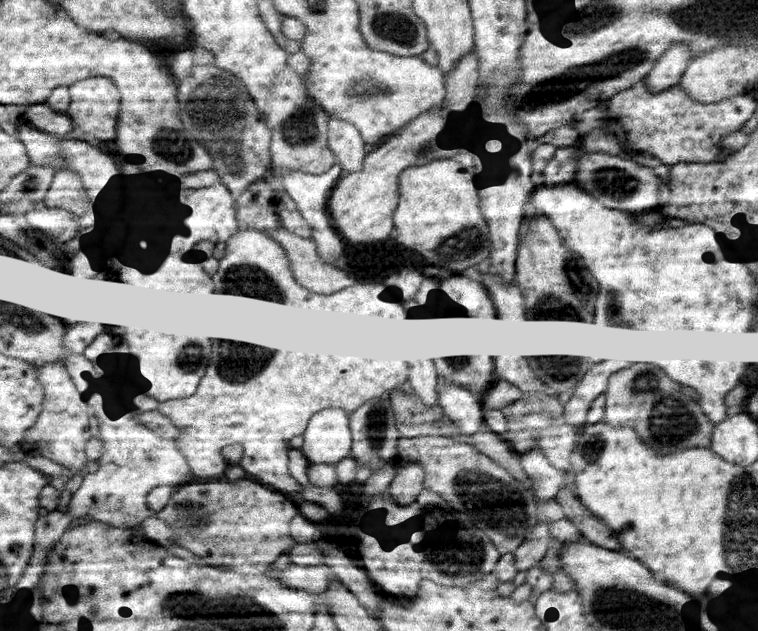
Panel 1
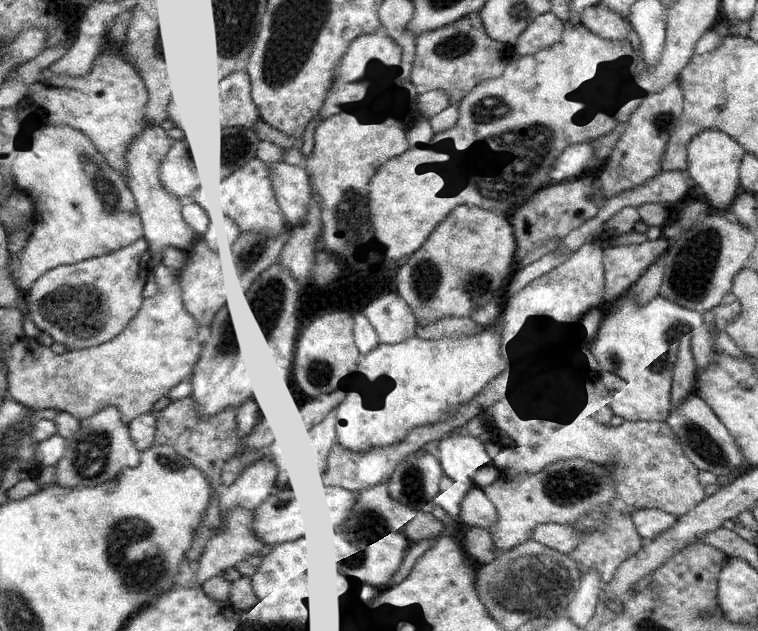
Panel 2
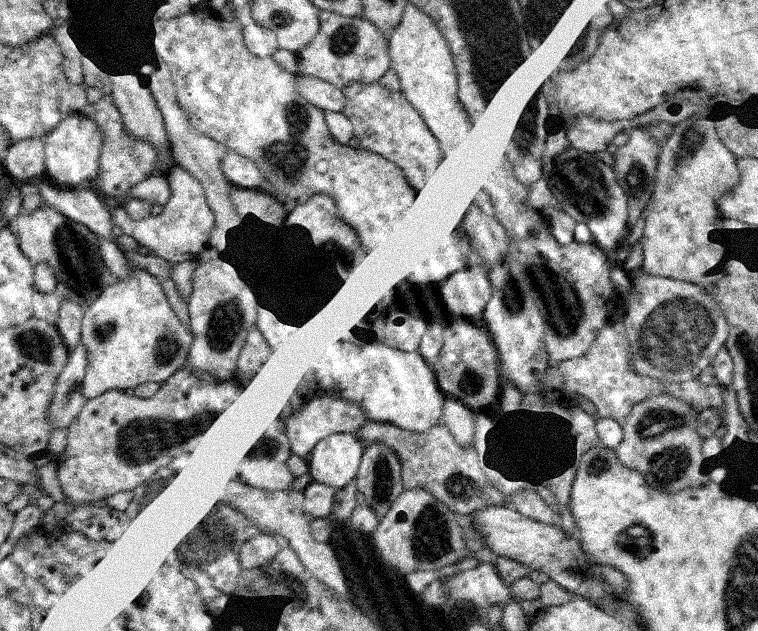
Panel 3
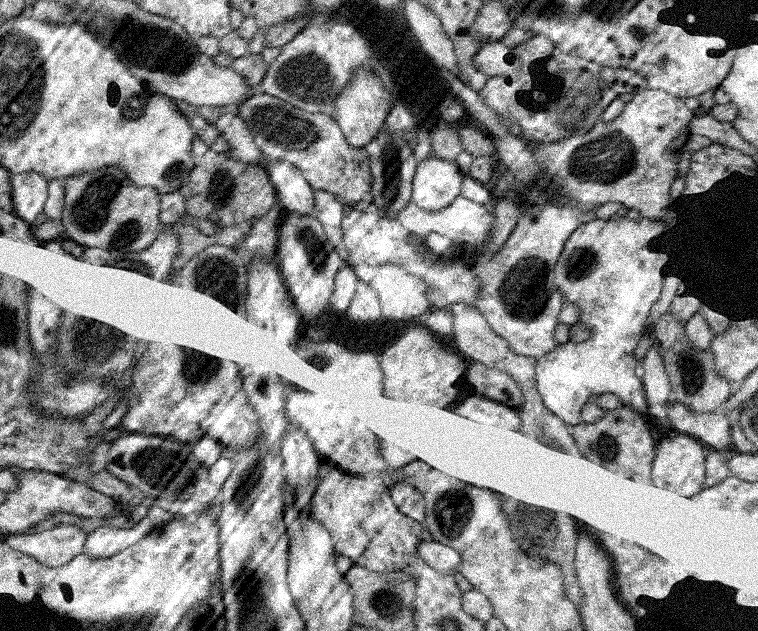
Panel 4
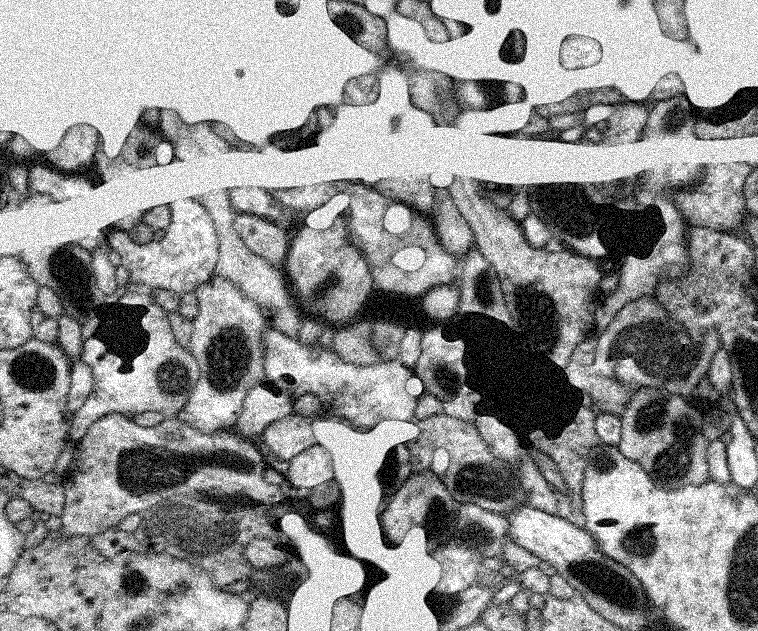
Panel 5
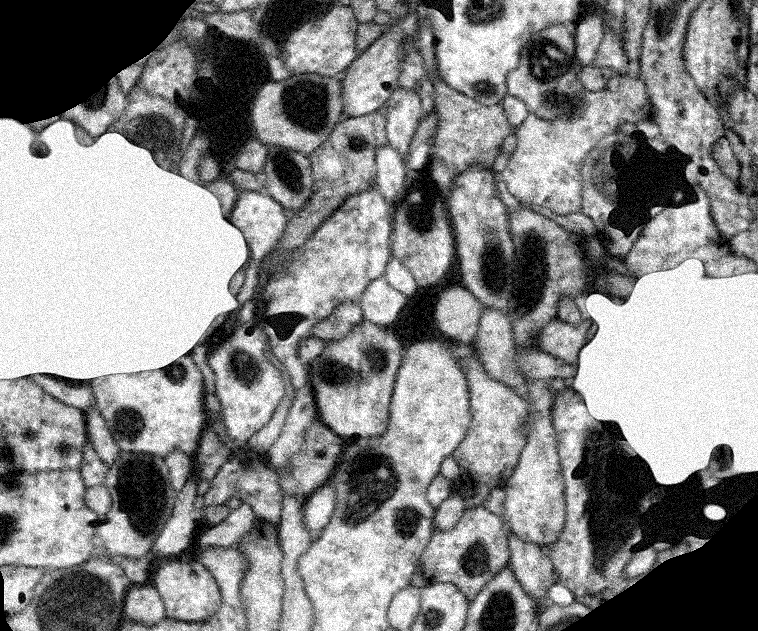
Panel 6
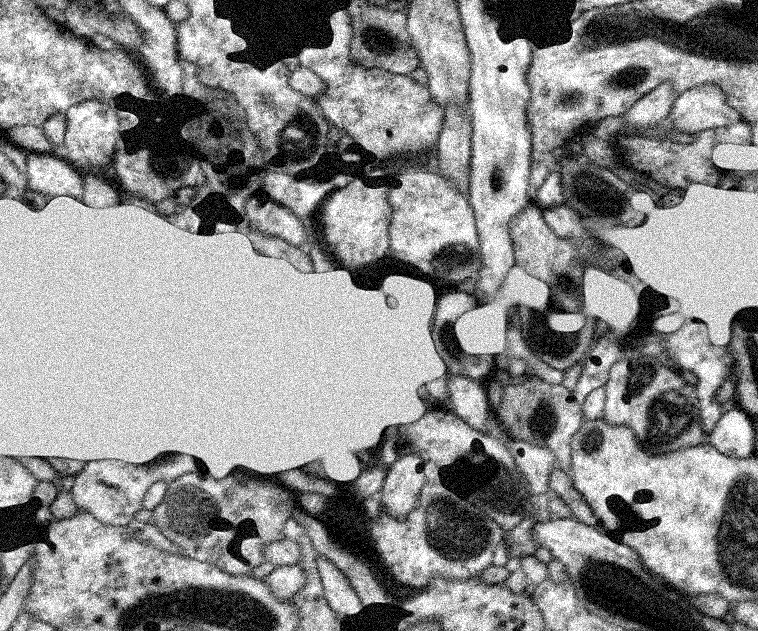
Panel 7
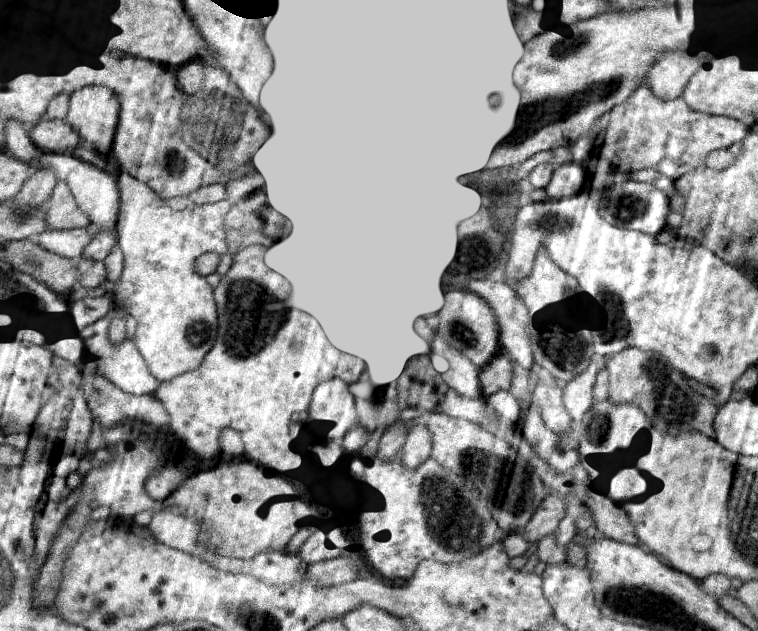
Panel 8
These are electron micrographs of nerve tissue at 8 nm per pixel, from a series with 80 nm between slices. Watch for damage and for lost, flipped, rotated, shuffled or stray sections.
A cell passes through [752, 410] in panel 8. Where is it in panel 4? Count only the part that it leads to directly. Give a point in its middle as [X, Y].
[27, 195]

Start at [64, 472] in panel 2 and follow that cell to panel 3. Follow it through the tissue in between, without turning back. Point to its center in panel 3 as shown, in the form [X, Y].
[661, 442]

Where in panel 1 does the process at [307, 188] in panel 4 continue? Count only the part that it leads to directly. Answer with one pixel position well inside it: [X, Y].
[462, 406]

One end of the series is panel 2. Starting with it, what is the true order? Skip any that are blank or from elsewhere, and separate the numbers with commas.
2, 6, 3, 5, 4, 7, 1, 8

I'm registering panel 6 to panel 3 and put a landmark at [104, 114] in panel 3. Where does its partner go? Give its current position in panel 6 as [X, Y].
[241, 614]

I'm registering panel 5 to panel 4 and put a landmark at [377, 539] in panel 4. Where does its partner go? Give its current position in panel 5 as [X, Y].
[364, 91]

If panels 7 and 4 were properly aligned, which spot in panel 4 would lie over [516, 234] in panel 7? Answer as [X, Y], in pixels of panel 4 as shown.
[239, 409]

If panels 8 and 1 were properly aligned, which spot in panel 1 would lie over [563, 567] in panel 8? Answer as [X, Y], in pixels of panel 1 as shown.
[561, 584]

